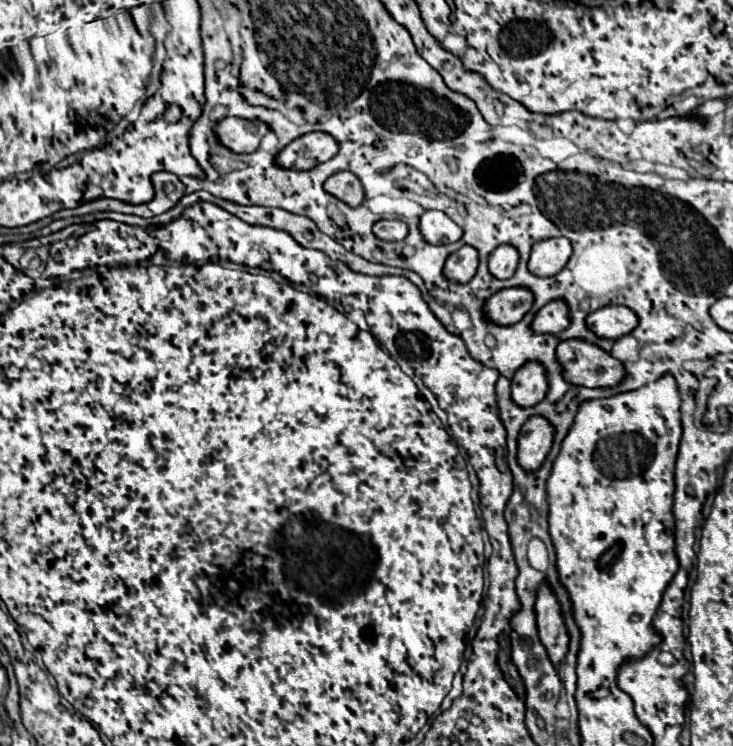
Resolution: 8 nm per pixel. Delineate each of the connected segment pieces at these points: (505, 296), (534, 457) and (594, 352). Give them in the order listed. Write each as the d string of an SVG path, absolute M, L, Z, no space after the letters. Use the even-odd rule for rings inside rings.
M527 287L501 289L485 303L485 315L497 325L513 325L533 307L533 291Z
M533 415L525 421L519 435L519 465L525 471L537 471L553 445L555 427L543 415Z
M567 339L557 347L563 375L573 385L583 387L617 387L625 379L625 365L611 353L583 339Z

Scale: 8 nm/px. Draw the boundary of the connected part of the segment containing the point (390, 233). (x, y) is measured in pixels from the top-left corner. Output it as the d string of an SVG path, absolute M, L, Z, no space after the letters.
M381 219L373 225L373 233L383 241L401 241L405 239L409 227L405 221L399 219Z

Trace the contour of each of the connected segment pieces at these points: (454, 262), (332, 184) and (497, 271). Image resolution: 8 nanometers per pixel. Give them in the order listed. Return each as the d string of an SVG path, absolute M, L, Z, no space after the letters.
M463 245L459 251L449 255L445 263L445 277L459 283L467 283L477 271L477 263L479 263L477 249Z
M339 171L339 173L331 175L325 181L325 191L335 195L337 199L345 201L351 207L361 205L361 201L365 199L363 185L361 185L359 177L355 173L351 173L351 171Z
M499 245L489 257L489 271L493 277L509 279L519 263L519 251L513 245Z

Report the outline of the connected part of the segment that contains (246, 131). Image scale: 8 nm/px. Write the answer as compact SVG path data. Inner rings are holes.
M225 117L215 127L215 133L219 141L233 153L253 153L259 149L261 139L269 133L269 125L255 119Z

